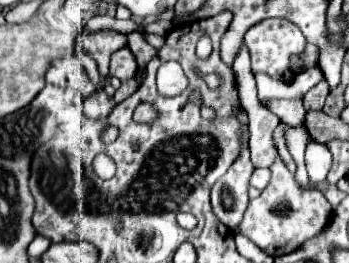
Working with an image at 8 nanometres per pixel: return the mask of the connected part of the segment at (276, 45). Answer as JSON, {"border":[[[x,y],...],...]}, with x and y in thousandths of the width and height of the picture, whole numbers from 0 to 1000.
{"border":[[[774,68],[722,99],[699,137],[722,213],[722,274],[756,274],[785,304],[814,312],[814,281],[831,259],[831,213],[865,213],[877,144],[825,76]]]}

